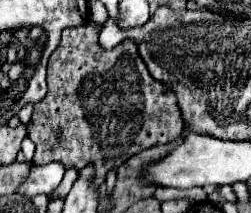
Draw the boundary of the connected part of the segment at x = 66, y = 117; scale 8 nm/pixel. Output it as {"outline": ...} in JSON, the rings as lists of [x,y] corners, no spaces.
{"outline":[[[86,22],[82,26],[76,26],[76,28],[66,28],[62,32],[62,42],[60,46],[54,50],[54,54],[50,56],[50,62],[48,62],[48,94],[44,96],[44,100],[36,102],[34,104],[34,112],[32,112],[32,120],[28,124],[28,138],[36,144],[36,154],[34,154],[34,164],[48,164],[48,162],[62,162],[66,168],[74,166],[76,170],[84,168],[88,162],[92,162],[96,166],[96,186],[100,186],[106,178],[106,172],[112,170],[112,168],[118,168],[122,162],[126,162],[130,156],[146,150],[146,148],[152,148],[152,146],[158,146],[158,144],[168,144],[172,140],[176,140],[178,136],[182,136],[182,130],[184,130],[184,124],[182,124],[182,118],[180,118],[180,110],[176,106],[176,94],[172,94],[172,90],[168,90],[168,86],[164,86],[162,82],[156,82],[150,74],[148,74],[148,68],[144,66],[144,60],[140,58],[138,50],[136,50],[136,44],[130,42],[130,40],[124,40],[120,42],[118,46],[114,46],[112,50],[104,50],[100,44],[98,44],[98,36],[100,36],[100,30],[102,30],[102,24],[94,24],[94,22]]]}

